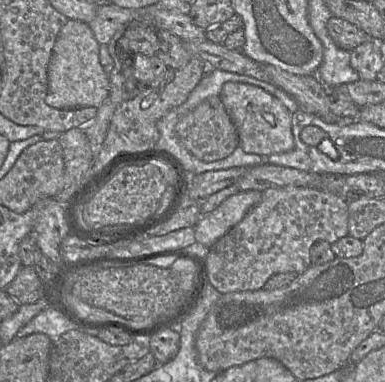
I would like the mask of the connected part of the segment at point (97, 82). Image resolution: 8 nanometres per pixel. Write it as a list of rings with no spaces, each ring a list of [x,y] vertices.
[[[68,20],[57,36],[48,64],[48,91],[45,97],[47,105],[57,109],[98,109],[105,102],[109,95],[110,82],[100,64],[99,46],[87,23]]]

